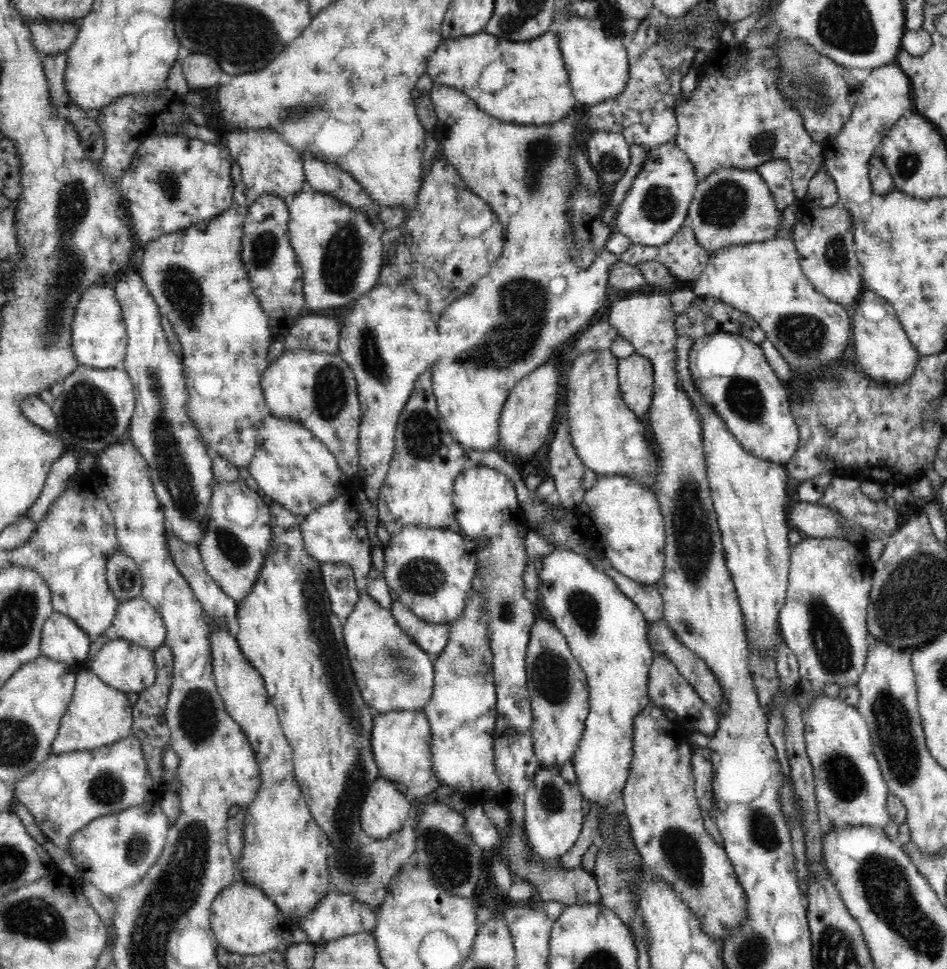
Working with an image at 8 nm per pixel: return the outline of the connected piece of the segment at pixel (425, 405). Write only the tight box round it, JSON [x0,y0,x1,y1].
[377,369,476,535]

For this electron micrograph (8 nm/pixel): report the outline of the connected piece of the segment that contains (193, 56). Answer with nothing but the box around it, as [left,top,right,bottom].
[181,53,222,90]

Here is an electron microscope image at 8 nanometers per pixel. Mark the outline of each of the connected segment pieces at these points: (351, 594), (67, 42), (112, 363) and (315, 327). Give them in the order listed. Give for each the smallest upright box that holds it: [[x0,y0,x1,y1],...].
[[321,563,360,625],[29,20,77,61],[71,284,129,369],[283,315,340,354]]

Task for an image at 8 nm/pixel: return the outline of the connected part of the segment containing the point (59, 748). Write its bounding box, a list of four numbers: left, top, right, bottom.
[52,667,132,754]

